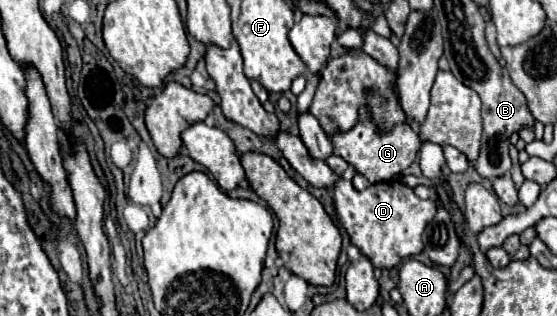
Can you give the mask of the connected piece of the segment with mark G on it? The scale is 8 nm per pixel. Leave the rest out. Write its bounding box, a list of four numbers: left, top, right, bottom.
[330,105,420,183]

